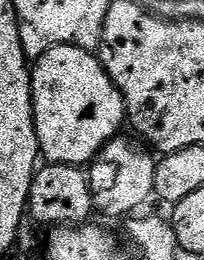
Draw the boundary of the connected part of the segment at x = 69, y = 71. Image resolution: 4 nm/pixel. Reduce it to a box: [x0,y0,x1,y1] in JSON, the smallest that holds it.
[30,44,126,165]

